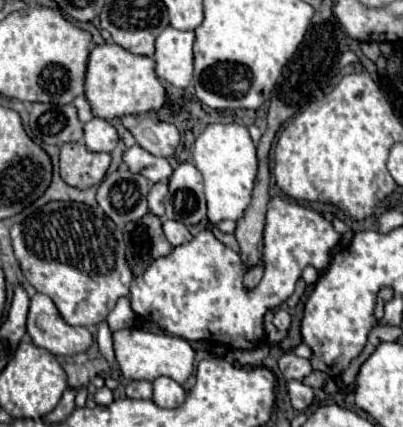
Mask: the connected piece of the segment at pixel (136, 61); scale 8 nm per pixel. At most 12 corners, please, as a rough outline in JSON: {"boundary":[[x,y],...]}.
{"boundary":[[96,45],[86,71],[92,113],[158,111],[166,89],[150,57]]}

